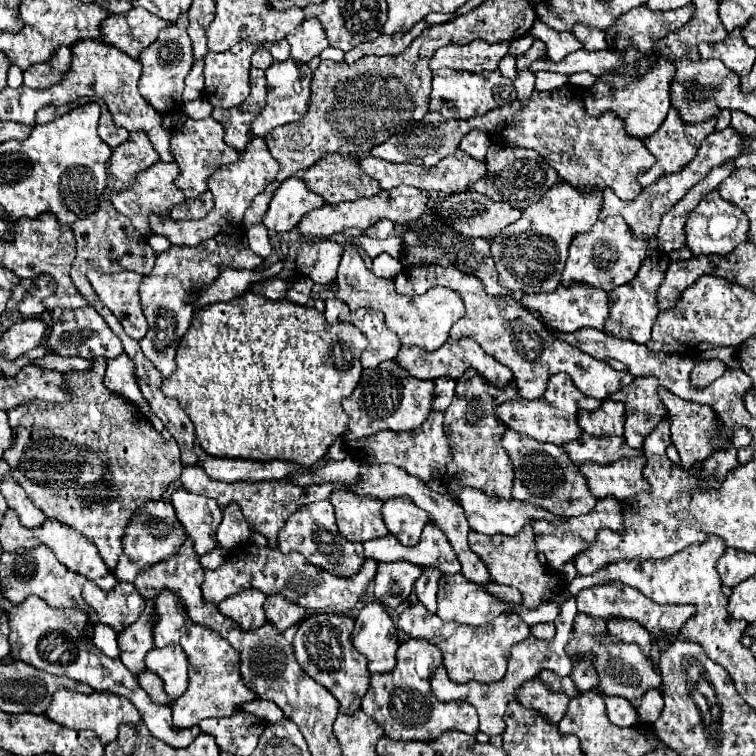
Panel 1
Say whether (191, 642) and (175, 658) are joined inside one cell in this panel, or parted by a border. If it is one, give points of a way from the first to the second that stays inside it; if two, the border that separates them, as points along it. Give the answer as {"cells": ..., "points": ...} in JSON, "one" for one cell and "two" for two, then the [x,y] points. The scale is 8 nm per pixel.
{"cells":"two","points":[[155,648],[179,644],[186,652],[189,663],[189,685],[186,692],[174,700]]}

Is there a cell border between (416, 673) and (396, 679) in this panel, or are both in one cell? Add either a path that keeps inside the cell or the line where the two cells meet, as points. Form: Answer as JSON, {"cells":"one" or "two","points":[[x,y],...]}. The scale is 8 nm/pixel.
{"cells":"one","points":[[408,680]]}

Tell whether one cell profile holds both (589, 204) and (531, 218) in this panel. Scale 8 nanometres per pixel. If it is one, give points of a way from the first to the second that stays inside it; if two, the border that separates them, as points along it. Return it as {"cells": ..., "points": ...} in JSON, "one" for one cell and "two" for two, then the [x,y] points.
{"cells":"one","points":[[575,219]]}

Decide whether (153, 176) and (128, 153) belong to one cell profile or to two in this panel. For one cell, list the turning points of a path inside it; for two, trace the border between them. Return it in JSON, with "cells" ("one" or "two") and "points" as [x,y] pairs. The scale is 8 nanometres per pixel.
{"cells":"two","points":[[112,192],[127,191],[127,188],[133,187],[136,175],[140,171],[145,171],[148,167],[153,167],[154,163],[159,160]]}

